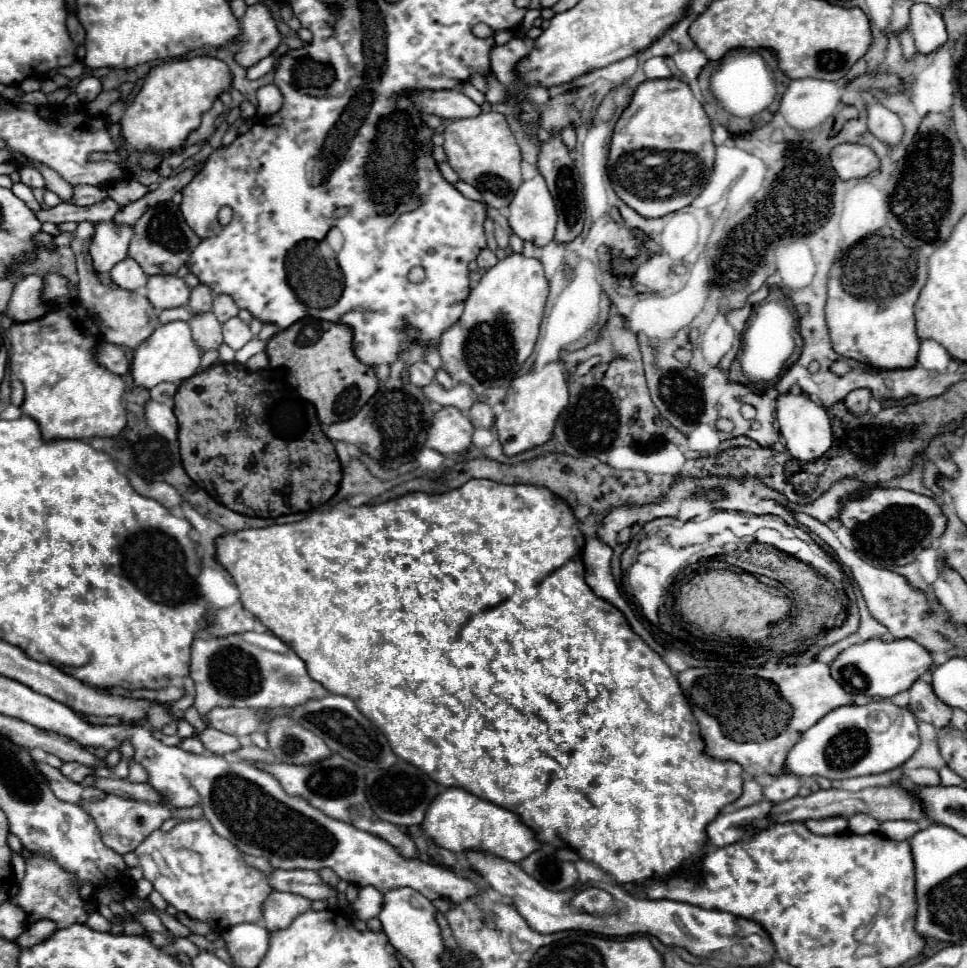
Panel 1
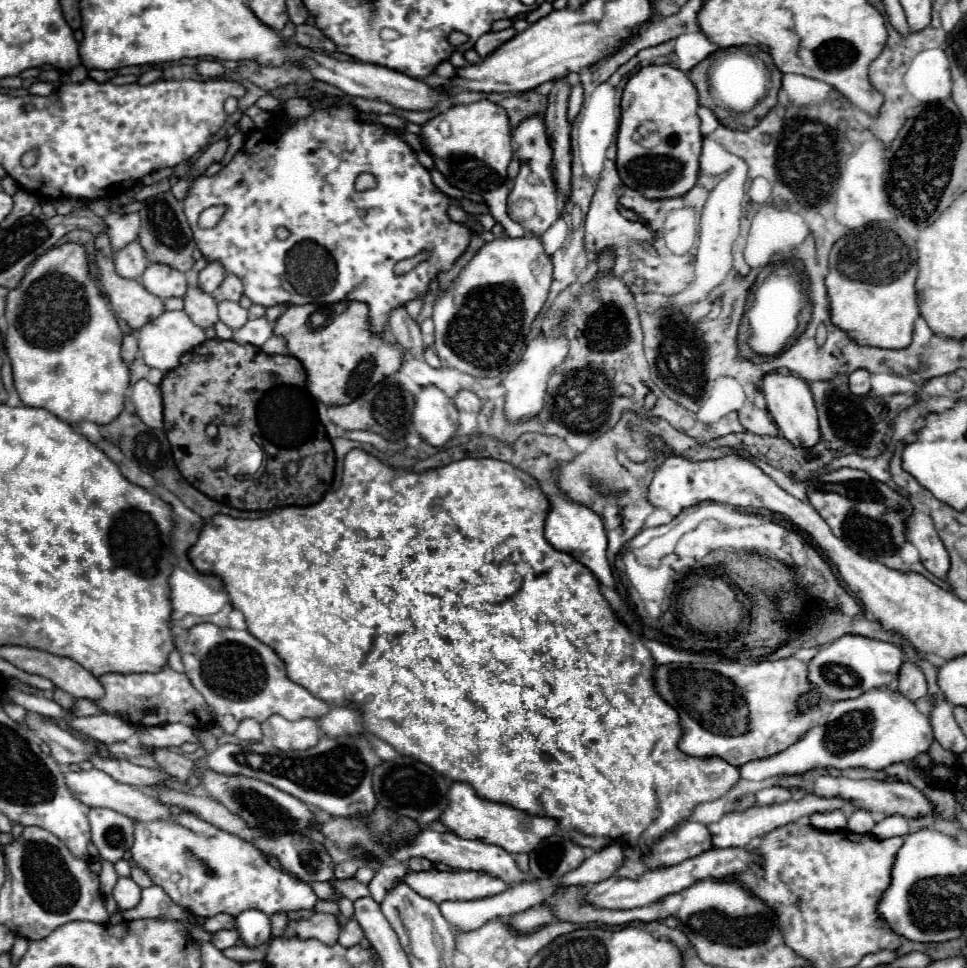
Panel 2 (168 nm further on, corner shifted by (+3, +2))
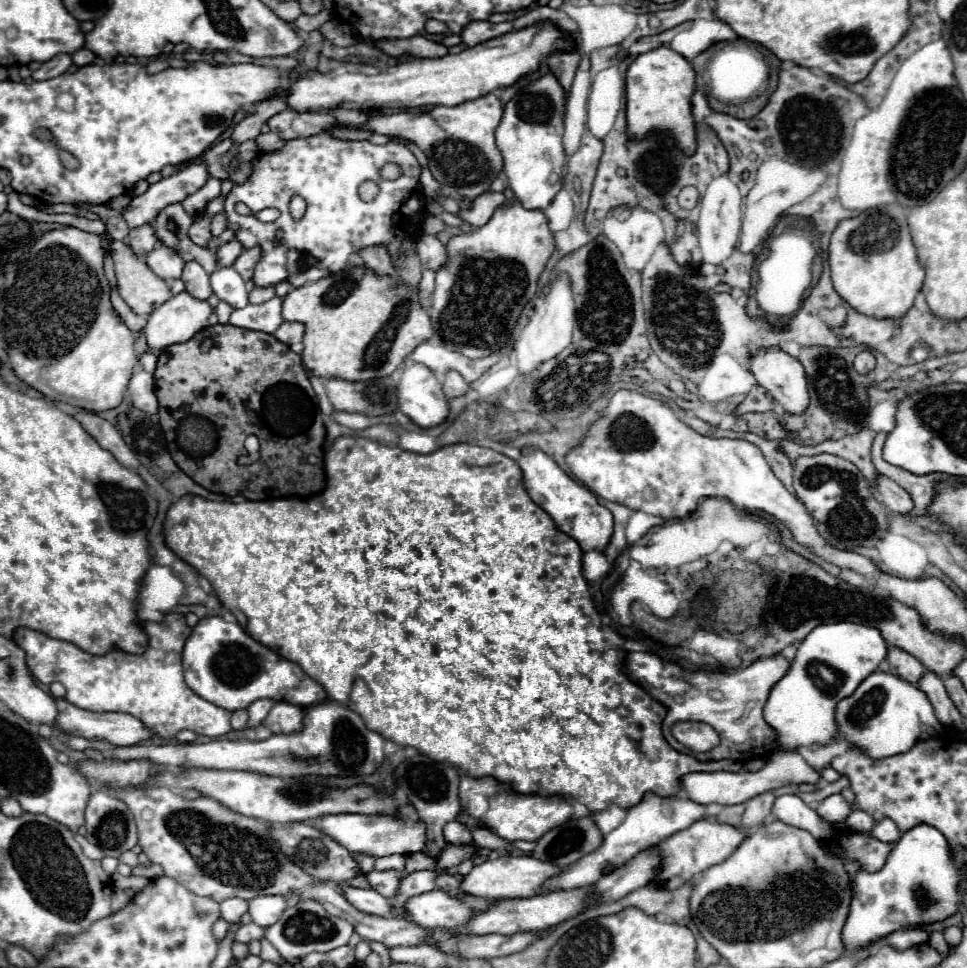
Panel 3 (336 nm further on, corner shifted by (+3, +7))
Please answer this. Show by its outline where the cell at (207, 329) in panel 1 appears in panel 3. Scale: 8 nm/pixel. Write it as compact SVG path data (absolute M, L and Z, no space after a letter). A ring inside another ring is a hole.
M190 261L184 265L184 273L182 273L182 281L186 285L186 291L196 297L196 299L204 299L208 301L208 297L212 295L212 287L210 287L210 277L206 275L206 271Z

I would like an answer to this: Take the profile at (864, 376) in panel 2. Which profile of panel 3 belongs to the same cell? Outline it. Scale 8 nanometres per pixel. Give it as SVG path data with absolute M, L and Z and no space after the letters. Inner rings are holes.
M862 351L862 353L856 355L856 359L854 359L854 369L856 369L856 373L868 375L870 371L874 371L874 367L876 367L876 359L874 359L872 351Z

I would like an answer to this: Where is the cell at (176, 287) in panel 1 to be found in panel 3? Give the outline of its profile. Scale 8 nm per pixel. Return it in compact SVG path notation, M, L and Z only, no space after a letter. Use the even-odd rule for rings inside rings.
M156 247L152 253L146 255L146 263L148 267L164 281L174 281L180 279L182 269L184 269L184 261L180 259L180 255L170 249L170 247Z

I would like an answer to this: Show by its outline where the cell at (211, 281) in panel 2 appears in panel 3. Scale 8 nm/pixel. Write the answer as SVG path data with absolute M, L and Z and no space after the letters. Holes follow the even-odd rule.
M230 241L230 243L222 245L222 247L216 251L218 267L230 267L240 253L242 253L242 245L240 245L238 241Z

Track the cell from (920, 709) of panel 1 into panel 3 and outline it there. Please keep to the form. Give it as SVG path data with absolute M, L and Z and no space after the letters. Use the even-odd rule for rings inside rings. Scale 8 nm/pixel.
M896 647L888 649L886 661L890 663L890 669L894 675L902 677L904 681L908 681L912 685L916 685L920 681L920 675L924 675L924 671L926 671L926 667L916 657L912 657L910 653L896 649Z

